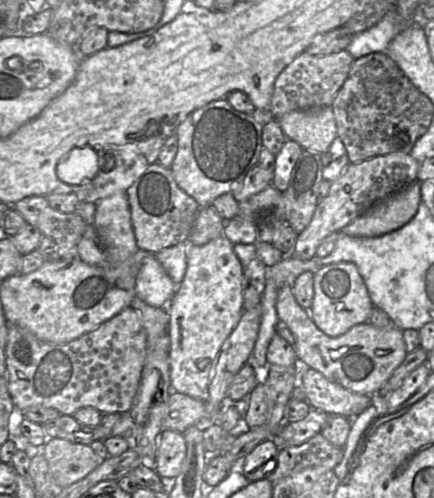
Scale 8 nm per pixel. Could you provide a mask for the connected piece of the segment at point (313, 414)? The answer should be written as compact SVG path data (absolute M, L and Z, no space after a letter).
M311 409L304 419L286 423L281 432L273 439L285 446L301 445L320 433L330 416L336 415L329 415L323 411Z

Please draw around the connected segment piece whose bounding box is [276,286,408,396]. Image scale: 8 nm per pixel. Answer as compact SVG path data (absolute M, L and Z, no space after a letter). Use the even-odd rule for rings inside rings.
M290 286L279 290L276 311L280 323L284 323L295 338L294 348L301 368L315 369L331 382L355 393L375 395L408 354L403 330L393 324L379 328L365 322L338 337L327 336L315 325L309 311L297 303Z

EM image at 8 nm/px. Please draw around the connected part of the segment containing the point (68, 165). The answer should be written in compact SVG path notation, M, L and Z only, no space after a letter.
M90 146L72 149L57 165L58 178L71 185L84 184L98 172L98 155Z

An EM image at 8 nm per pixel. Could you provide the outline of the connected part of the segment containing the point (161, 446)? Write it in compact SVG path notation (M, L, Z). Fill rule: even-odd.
M164 429L159 436L155 471L167 482L173 481L181 471L186 452L187 447L183 434Z

